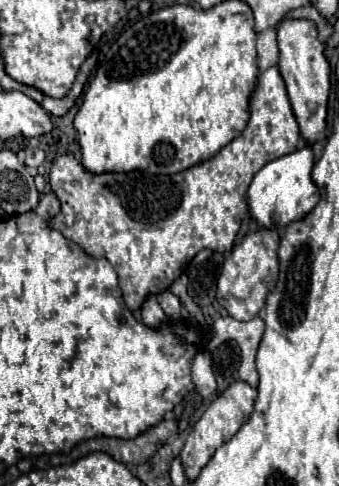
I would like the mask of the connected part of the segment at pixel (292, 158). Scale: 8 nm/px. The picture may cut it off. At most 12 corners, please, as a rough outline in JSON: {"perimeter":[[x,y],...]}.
{"perimeter":[[312,148],[268,162],[246,192],[258,228],[286,228],[320,200]]}

